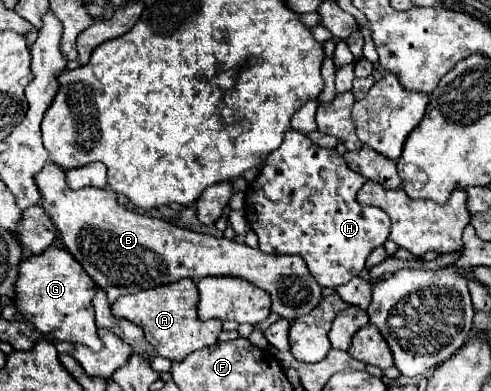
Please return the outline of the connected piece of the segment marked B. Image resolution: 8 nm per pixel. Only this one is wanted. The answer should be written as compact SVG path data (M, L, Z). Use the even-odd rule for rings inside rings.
M46 162L42 172L36 174L36 184L64 246L82 264L88 276L106 290L110 304L124 294L136 294L182 278L200 280L206 276L234 276L266 290L272 296L272 312L286 320L308 314L322 298L322 288L300 256L268 256L258 248L234 240L172 226L164 220L120 206L116 194L110 190L88 186L72 192L66 186L64 172L52 162Z

